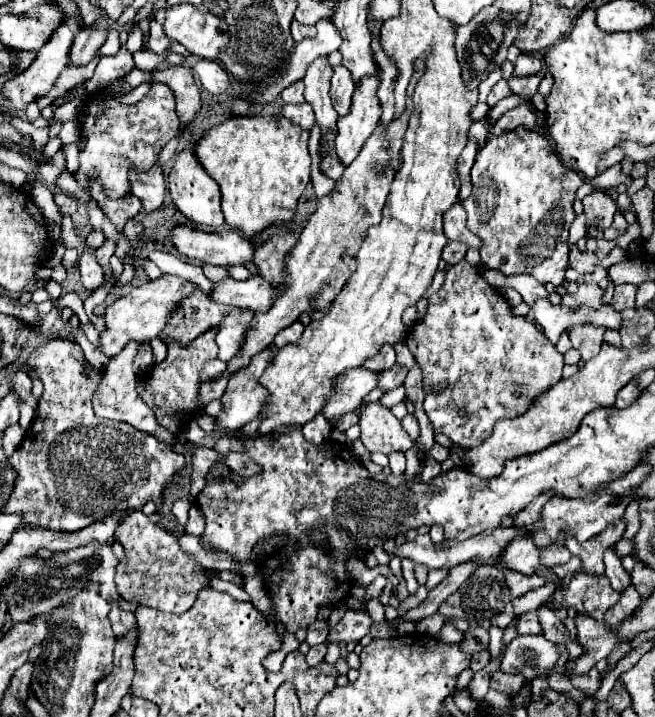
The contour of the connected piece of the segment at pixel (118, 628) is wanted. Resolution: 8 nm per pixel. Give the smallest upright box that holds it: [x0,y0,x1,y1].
[110,603,136,639]

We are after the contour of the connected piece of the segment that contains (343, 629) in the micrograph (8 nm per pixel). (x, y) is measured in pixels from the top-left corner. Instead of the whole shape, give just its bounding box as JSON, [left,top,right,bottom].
[325,611,372,643]

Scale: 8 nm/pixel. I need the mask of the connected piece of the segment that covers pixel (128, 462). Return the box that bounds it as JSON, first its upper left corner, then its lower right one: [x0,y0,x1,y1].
[2,339,184,533]

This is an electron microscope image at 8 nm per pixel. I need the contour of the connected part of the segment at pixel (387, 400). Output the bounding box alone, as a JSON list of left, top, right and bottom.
[380,386,406,409]

